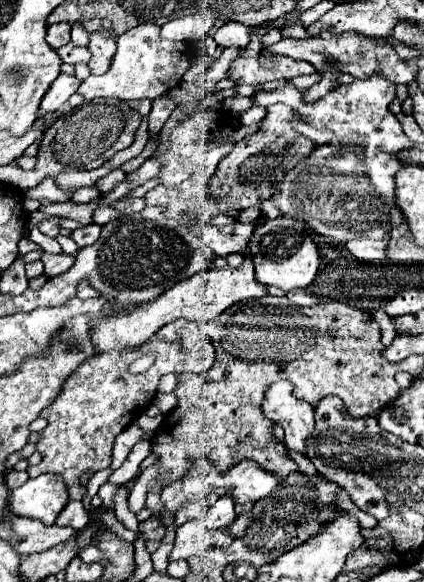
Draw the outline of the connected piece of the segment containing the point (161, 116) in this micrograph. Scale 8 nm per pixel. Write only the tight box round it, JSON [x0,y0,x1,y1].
[149,95,177,135]

